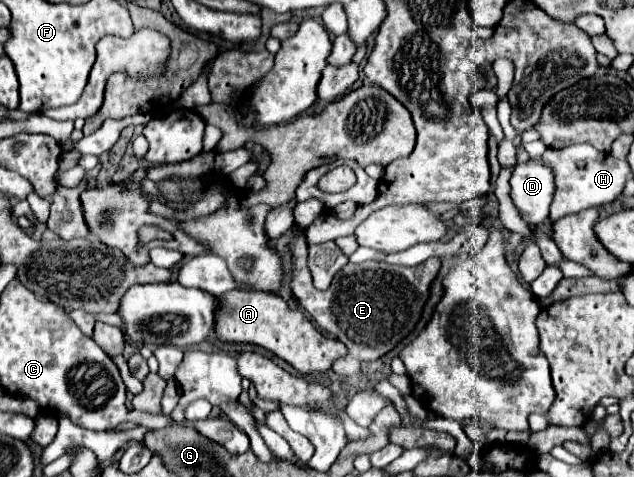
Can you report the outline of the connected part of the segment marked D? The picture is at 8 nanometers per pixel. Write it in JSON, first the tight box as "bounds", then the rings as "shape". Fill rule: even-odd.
{"bounds":[512,159,556,225],"shape":[[[528,159],[526,163],[518,163],[512,179],[512,199],[526,223],[540,225],[548,219],[550,203],[556,191],[554,171],[544,159]]]}

